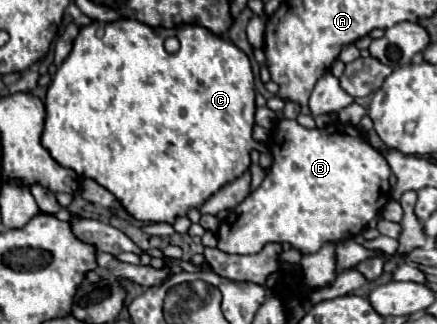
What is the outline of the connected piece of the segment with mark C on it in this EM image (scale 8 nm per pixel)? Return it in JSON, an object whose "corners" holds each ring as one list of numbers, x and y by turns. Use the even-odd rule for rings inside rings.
{"corners":[[117,20,117,22,91,22,79,30,79,36,73,42,71,54,57,68,49,90,47,90,47,118,41,144,49,150,49,154,65,168,75,170,81,178,91,178,103,188,107,188,117,202,139,222,167,222,173,224,175,218,185,216,191,208,199,208,209,196,213,196,221,186,237,180,249,166,249,152,255,148,255,140,251,136,253,116,255,116,255,90,253,90,253,72,249,58,243,50,239,50,233,42,223,40,221,36,209,32,201,26,179,26,179,28,151,28,137,20],[175,36,181,42,177,54,167,54,163,48,165,38]]}

